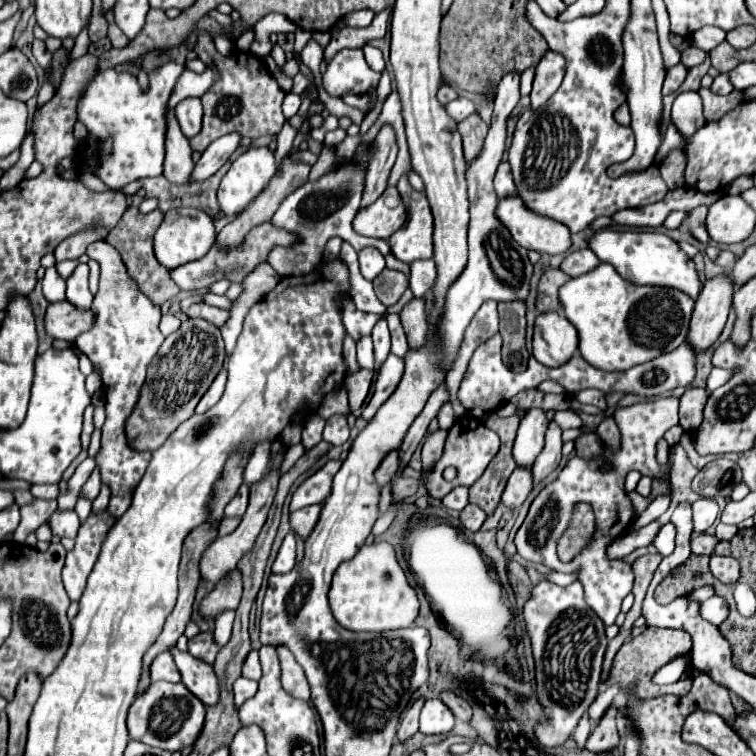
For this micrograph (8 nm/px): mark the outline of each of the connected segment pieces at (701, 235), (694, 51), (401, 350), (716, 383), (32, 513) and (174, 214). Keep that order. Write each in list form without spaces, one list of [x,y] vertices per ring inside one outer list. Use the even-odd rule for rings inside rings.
[[[697,207],[693,211],[687,213],[687,217],[683,219],[681,223],[681,229],[689,231],[695,239],[707,243],[709,237],[707,237],[707,229],[705,229],[705,215],[707,215],[707,207]]]
[[[689,45],[689,47],[681,53],[681,63],[683,63],[685,67],[693,67],[693,65],[701,63],[703,59],[705,59],[705,51],[701,51],[699,47],[693,47],[693,45]]]
[[[389,313],[387,321],[389,321],[389,331],[391,331],[391,351],[395,355],[399,355],[399,357],[405,357],[409,348],[403,325],[399,321],[399,315],[397,313]]]
[[[713,369],[707,379],[707,389],[713,391],[713,389],[725,385],[725,381],[729,381],[733,375],[735,375],[735,369]]]
[[[37,499],[33,505],[21,507],[21,523],[13,533],[13,539],[25,543],[27,535],[33,533],[39,525],[43,525],[55,513],[55,509],[57,509],[57,501],[43,501],[43,499]]]
[[[179,207],[165,213],[165,219],[155,233],[153,247],[159,263],[163,263],[167,269],[175,269],[189,261],[197,261],[205,257],[209,249],[215,245],[215,239],[217,239],[217,231],[215,231],[213,219],[207,213],[193,207]]]

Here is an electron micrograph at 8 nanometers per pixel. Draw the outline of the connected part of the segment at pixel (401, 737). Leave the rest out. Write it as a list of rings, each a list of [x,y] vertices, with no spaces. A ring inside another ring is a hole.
[[[417,699],[413,703],[413,707],[405,713],[405,717],[403,717],[401,725],[399,725],[399,731],[397,731],[397,743],[405,743],[407,739],[411,739],[417,733],[417,729],[419,729],[417,721],[419,721],[419,711],[423,707],[423,701],[425,699]]]

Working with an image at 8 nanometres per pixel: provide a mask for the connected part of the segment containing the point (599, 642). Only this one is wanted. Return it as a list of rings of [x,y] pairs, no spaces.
[[[541,581],[535,585],[531,599],[523,607],[523,619],[527,637],[531,639],[533,659],[535,659],[535,681],[537,681],[537,699],[543,705],[545,721],[535,727],[535,737],[545,747],[559,747],[563,745],[575,727],[579,725],[583,713],[595,701],[599,693],[601,673],[603,673],[603,657],[607,651],[607,637],[603,621],[591,613],[591,609],[583,601],[583,585],[579,581],[571,583],[569,587],[559,587],[551,581]]]

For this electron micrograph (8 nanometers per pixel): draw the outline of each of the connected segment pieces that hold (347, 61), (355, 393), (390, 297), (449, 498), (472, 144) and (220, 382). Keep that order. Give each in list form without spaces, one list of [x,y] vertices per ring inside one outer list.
[[[341,49],[327,65],[323,89],[333,97],[359,95],[377,87],[379,79],[381,75],[367,65],[361,49]]]
[[[359,369],[345,377],[345,389],[347,389],[349,405],[351,405],[353,413],[359,413],[367,393],[369,393],[371,379],[373,379],[373,371],[365,371],[365,369]]]
[[[383,269],[375,281],[373,281],[373,289],[377,299],[385,305],[391,307],[399,301],[399,297],[405,293],[405,289],[409,287],[407,277],[401,271],[391,271],[391,269]]]
[[[459,485],[459,487],[455,487],[451,493],[447,493],[445,497],[443,497],[443,501],[441,501],[447,509],[455,509],[455,511],[461,511],[469,501],[467,501],[467,487],[463,487],[463,485]]]
[[[473,113],[471,117],[467,117],[459,123],[459,133],[463,137],[463,151],[465,151],[467,159],[475,157],[481,151],[487,129],[489,129],[489,125],[481,119],[479,113]]]
[[[221,369],[221,373],[215,377],[215,381],[211,383],[211,387],[209,387],[209,391],[203,395],[203,399],[199,401],[199,405],[197,405],[197,409],[195,409],[195,413],[205,413],[207,409],[211,409],[219,399],[221,399],[221,395],[223,395],[223,389],[225,389],[225,381],[227,381],[227,371],[225,369]]]

